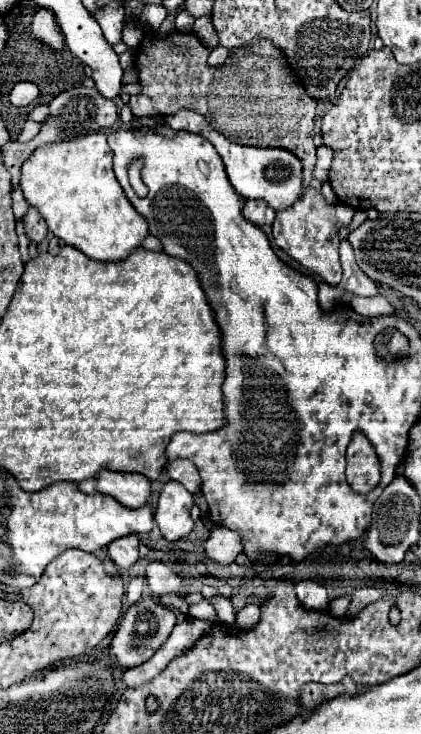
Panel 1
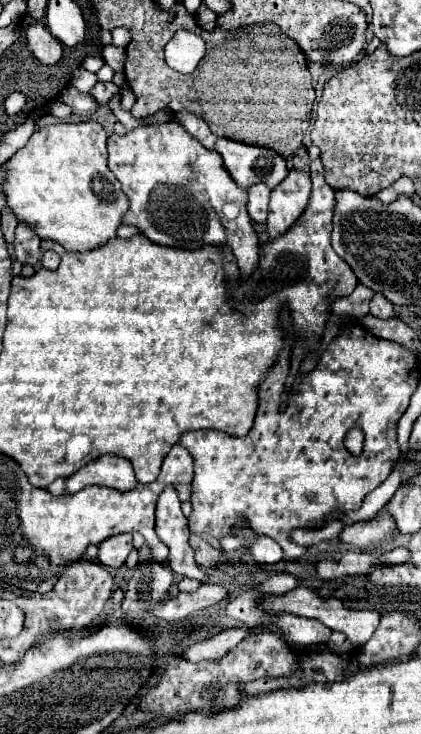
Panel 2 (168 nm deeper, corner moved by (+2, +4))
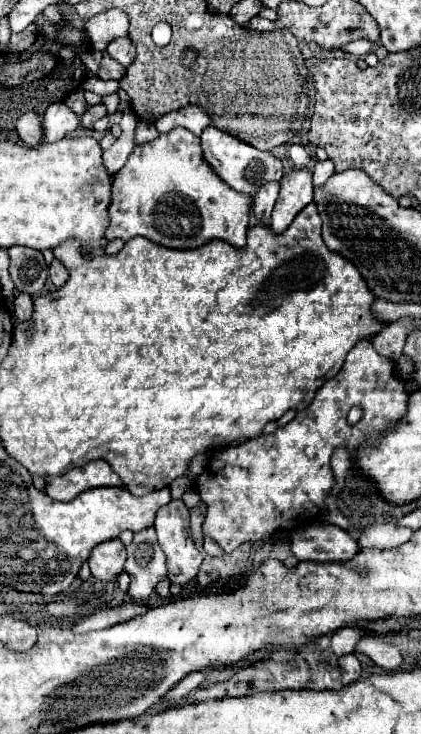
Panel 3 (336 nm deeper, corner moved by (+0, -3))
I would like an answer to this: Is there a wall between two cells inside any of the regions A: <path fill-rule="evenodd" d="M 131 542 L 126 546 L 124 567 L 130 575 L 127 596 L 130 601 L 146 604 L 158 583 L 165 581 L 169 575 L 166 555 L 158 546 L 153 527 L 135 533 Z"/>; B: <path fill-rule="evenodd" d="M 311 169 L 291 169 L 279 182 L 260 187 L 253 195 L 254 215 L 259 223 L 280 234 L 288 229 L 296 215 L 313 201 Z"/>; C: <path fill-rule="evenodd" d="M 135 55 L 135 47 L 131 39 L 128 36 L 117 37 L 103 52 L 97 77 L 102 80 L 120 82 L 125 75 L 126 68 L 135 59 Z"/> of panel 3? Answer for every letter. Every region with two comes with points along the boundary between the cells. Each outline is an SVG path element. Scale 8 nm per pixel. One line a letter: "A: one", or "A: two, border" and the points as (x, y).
A: one
B: two, border (279, 182), (278, 193), (270, 214), (269, 226)
C: two, border (105, 51), (111, 58), (127, 67)

